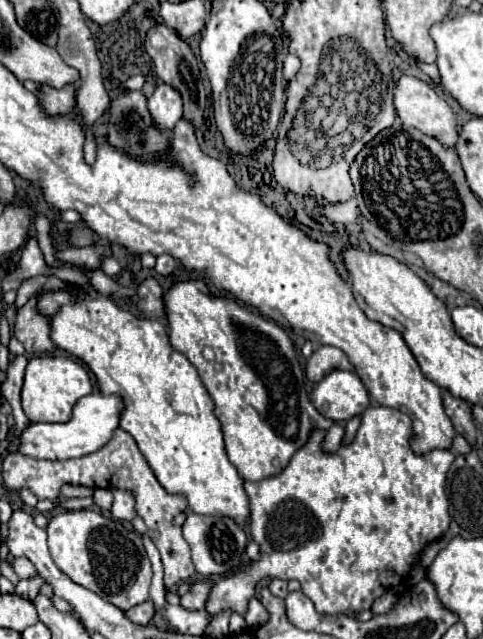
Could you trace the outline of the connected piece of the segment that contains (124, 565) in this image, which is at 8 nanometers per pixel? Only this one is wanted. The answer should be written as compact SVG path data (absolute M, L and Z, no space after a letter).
M60 509L52 515L46 531L54 563L74 583L102 595L124 611L150 597L152 565L144 551L142 537L136 531L130 531L122 521L104 517L100 511L92 509Z

